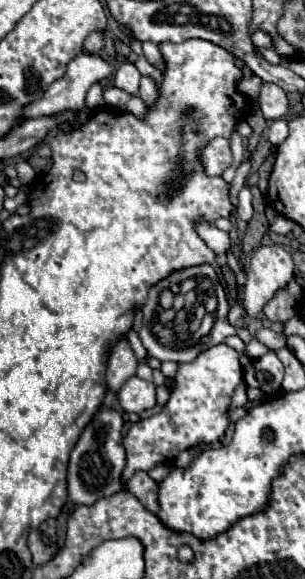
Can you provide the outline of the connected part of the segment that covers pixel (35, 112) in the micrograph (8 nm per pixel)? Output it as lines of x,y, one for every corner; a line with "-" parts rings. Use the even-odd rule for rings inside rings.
80,54
76,56
70,64
68,64
68,70
66,70
66,76
52,82
50,88
44,92
44,96
36,102
30,102
28,106
24,106
22,110
22,116
18,118
18,122
22,120
28,120
28,118
42,118
42,116
54,116
58,112
64,112
64,110
84,110
86,104
84,104
84,98
86,98
86,92
90,90
92,84
96,84
98,80
104,80
108,76
112,76
114,72
114,66
110,60
106,58
100,58
96,54

